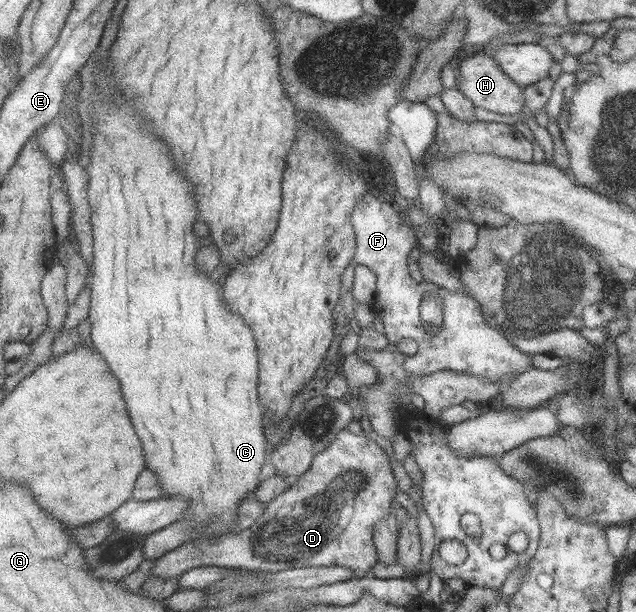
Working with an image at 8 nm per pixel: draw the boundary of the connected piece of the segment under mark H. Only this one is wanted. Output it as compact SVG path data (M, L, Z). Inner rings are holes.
M479 49L459 62L455 75L457 89L466 96L474 106L498 115L518 115L523 111L522 87L516 85L492 60L490 54Z

